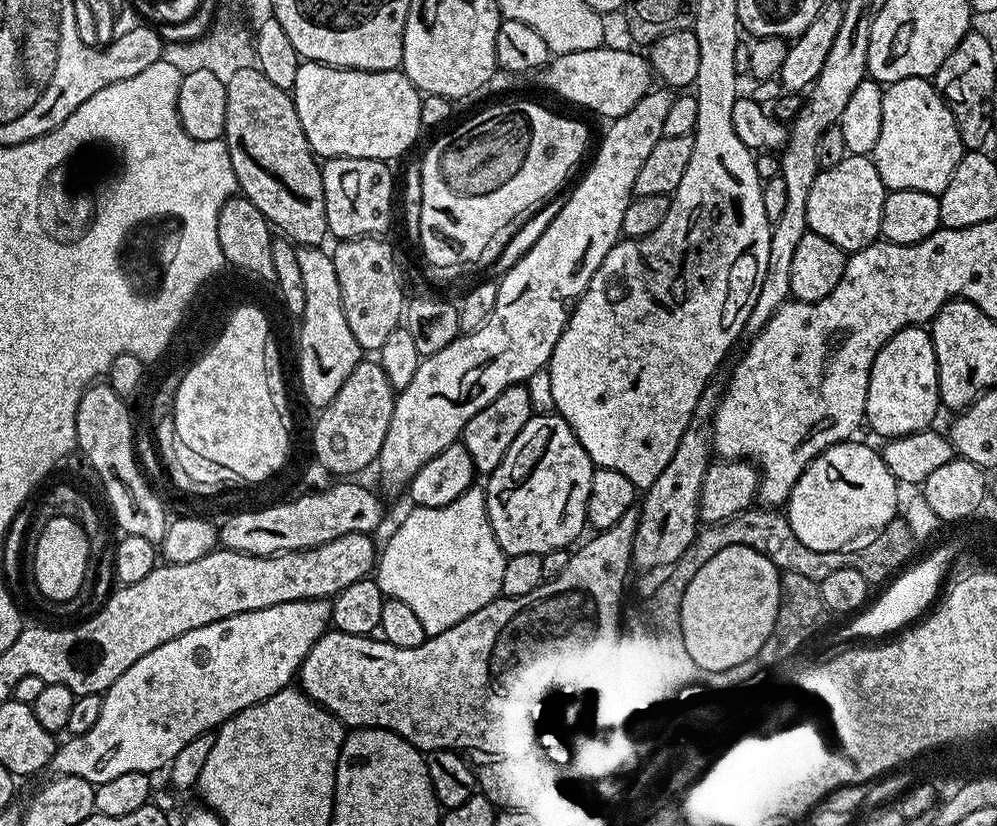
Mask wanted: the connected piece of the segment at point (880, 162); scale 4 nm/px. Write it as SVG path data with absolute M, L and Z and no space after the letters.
M902 78L884 88L882 130L878 133L874 159L885 189L922 190L939 196L950 186L950 178L965 151L954 114L950 114L948 104L931 79Z

